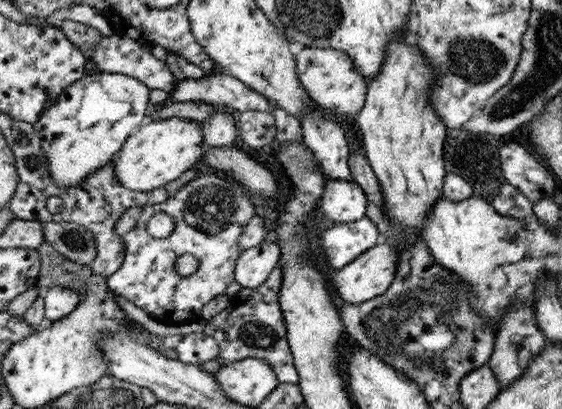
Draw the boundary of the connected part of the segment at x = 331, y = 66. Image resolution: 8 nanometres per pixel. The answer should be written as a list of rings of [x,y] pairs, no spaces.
[[[306,48],[296,54],[297,73],[310,98],[330,112],[356,115],[365,106],[369,84],[353,59],[336,48]]]

